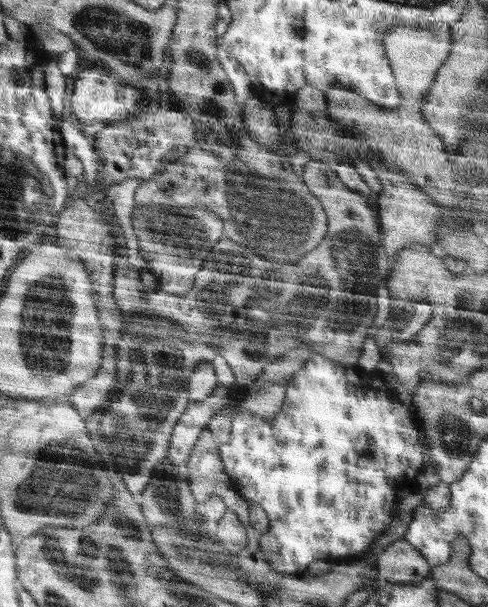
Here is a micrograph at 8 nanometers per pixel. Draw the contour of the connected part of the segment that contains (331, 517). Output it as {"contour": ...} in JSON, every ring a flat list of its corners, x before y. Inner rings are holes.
{"contour":[[321,355,311,357,290,379,284,407,270,420,235,408,250,393,247,385,233,389,236,392,230,395,234,412,230,439,220,444,223,472,241,497,266,510,270,529,260,534,260,549,270,568,283,575,296,575,313,561,370,555,369,544,388,533,399,515,401,500,406,493,416,491,417,475,429,465,428,439,413,419,411,407,391,398,377,370,361,372,362,384,358,386,345,373,347,369,337,362]]}

